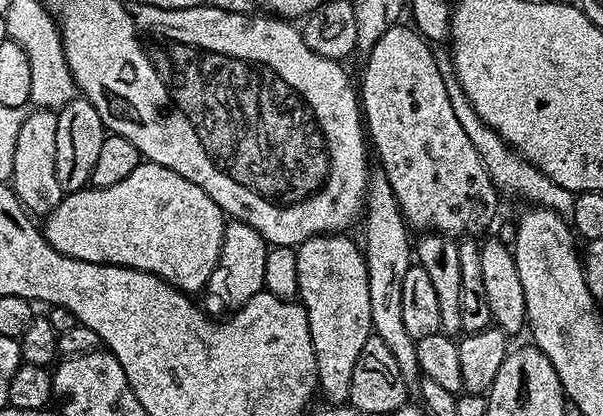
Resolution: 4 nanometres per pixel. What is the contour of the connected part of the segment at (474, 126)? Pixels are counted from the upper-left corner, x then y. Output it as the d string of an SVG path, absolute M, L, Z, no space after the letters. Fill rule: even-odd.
M435 47L434 57L436 58L436 66L444 78L448 98L452 102L452 111L456 113L456 119L459 120L461 128L464 129L464 134L468 134L472 146L476 146L476 154L480 154L480 162L484 162L484 170L488 170L488 174L499 193L503 197L523 196L524 199L530 200L526 202L531 205L551 208L556 214L567 218L573 217L575 193L564 190L564 186L552 182L552 178L548 178L548 174L544 174L539 168L528 163L519 152L514 151L509 144L504 142L504 138L500 138L500 134L496 134L496 130L492 130L482 121L480 114L476 114L476 110L468 102L461 82L454 75L452 58L445 47Z

